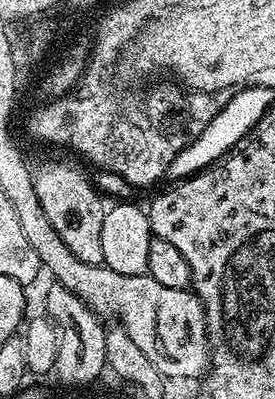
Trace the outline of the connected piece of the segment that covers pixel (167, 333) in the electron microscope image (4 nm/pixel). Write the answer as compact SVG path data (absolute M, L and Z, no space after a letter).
M51 221L47 223L19 222L19 225L27 236L31 249L35 249L35 253L39 253L42 268L48 274L50 271L56 282L62 283L64 287L71 289L71 293L78 295L102 320L113 319L109 321L116 321L126 331L128 337L131 337L131 340L139 345L148 360L156 362L155 369L160 375L181 377L184 381L191 381L191 379L197 378L200 380L208 372L211 366L211 358L209 359L211 339L207 334L205 310L192 290L167 289L167 285L159 285L159 281L152 279L148 273L124 275L115 273L104 265L87 265L87 261L79 261L79 257L75 257L75 253L71 253L71 249L67 249L67 245L63 245L63 239L59 237L59 233L55 233Z

